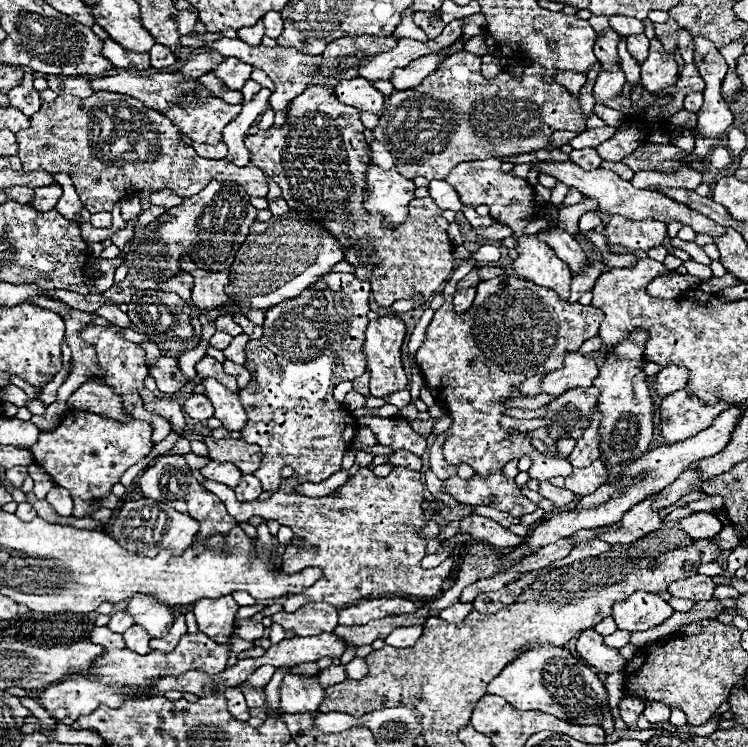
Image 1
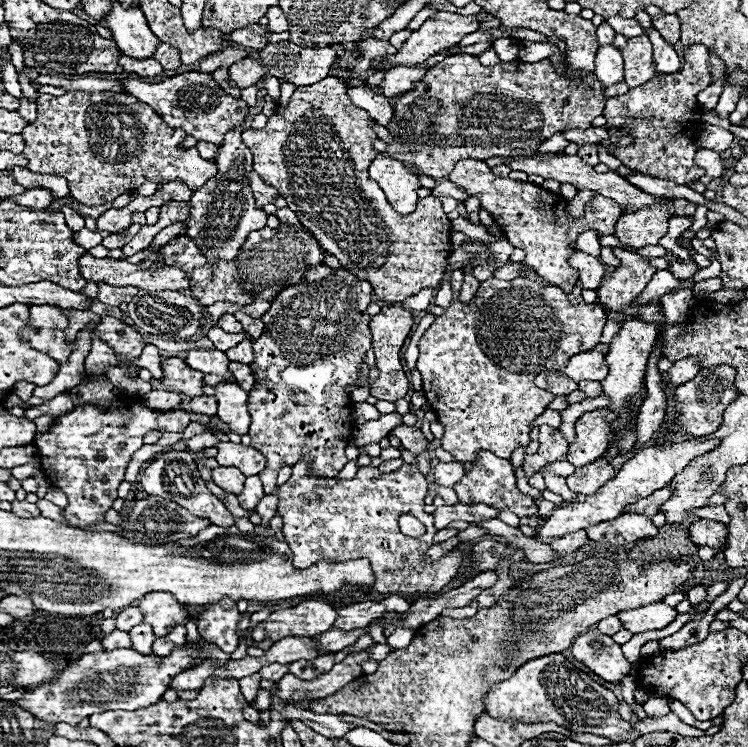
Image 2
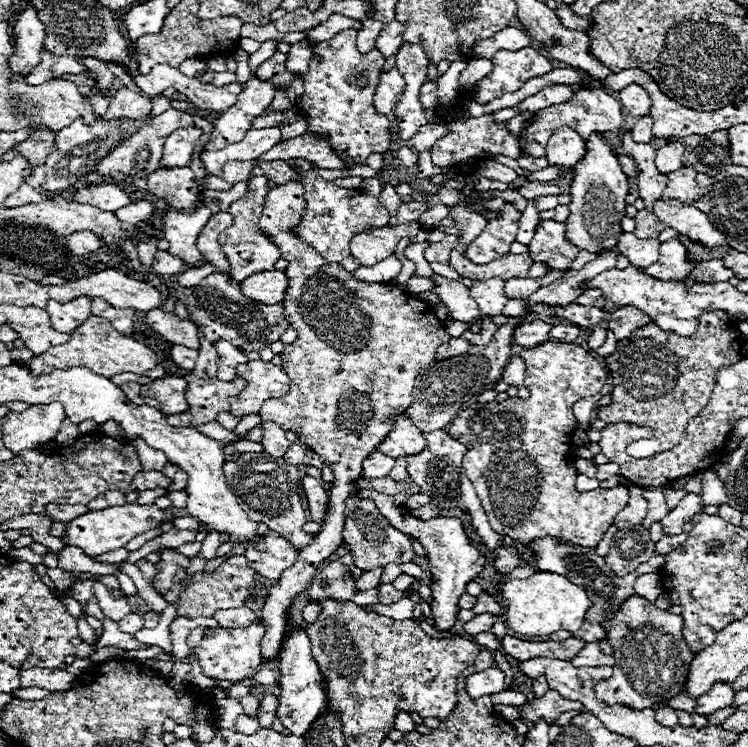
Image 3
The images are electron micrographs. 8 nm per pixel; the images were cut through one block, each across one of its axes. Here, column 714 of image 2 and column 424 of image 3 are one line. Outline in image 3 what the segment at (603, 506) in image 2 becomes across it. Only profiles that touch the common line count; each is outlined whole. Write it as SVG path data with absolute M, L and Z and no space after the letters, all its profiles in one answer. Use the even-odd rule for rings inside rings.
M400 414L394 420L390 434L386 434L386 438L382 440L382 446L378 446L378 452L398 458L398 456L418 454L418 450L424 448L426 448L426 440L422 438L422 432L410 422L406 414Z

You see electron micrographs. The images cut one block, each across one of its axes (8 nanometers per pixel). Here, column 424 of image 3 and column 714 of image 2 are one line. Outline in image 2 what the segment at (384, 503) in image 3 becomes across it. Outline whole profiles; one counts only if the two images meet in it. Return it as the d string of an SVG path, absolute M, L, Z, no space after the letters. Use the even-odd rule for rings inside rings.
M702 518L690 526L690 536L698 546L710 546L716 548L718 552L724 552L722 548L728 542L728 528L722 522Z

